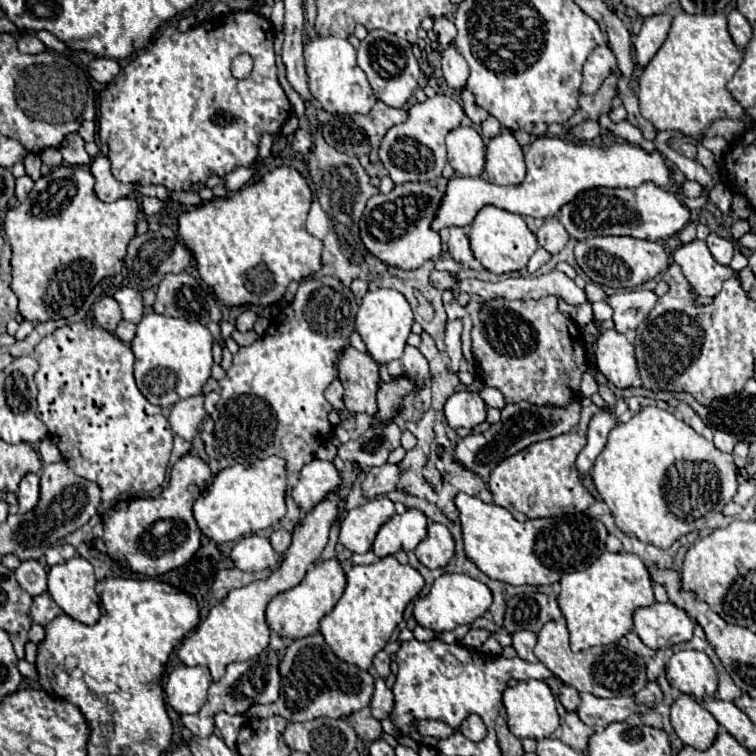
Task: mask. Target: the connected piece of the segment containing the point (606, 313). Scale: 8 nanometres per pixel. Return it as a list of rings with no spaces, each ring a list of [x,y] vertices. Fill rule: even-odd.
[[[607,301],[593,303],[593,317],[595,317],[597,321],[607,321],[607,319],[611,319],[611,305],[607,305]]]

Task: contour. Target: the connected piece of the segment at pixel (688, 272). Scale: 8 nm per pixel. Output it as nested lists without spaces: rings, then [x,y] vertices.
[[[699,239],[687,245],[679,245],[673,253],[673,261],[681,267],[685,279],[699,297],[715,297],[727,277],[739,277],[739,273],[731,267],[719,265],[707,249],[705,241]]]

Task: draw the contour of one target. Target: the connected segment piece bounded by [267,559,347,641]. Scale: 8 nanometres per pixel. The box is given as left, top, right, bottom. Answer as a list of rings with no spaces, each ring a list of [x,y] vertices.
[[[329,559],[329,561],[321,561],[317,565],[313,565],[305,579],[289,589],[289,591],[283,591],[279,593],[277,597],[271,599],[271,603],[267,605],[267,623],[269,627],[285,637],[285,639],[303,639],[307,635],[313,635],[319,631],[319,621],[321,617],[325,617],[339,601],[339,597],[343,595],[343,589],[347,585],[347,579],[345,579],[345,573],[343,573],[343,567],[337,559]]]

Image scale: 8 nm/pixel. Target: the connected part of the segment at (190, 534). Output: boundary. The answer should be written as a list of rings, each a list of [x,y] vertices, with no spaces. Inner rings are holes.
[[[183,455],[171,469],[169,487],[157,499],[135,498],[127,503],[117,503],[105,519],[103,541],[107,553],[125,563],[131,571],[157,577],[171,569],[185,565],[201,547],[201,529],[193,517],[193,503],[211,485],[213,473],[209,465],[195,455]]]

